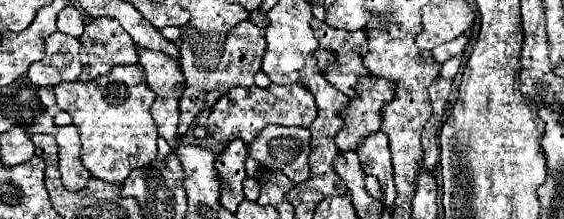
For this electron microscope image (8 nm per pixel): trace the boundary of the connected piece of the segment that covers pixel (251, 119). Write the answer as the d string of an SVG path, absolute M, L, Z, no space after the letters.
M270 85L268 89L252 87L234 87L224 97L216 101L208 115L208 133L220 143L228 145L232 139L242 139L250 145L266 125L296 125L310 127L318 109L314 103L314 95L306 91L304 85Z

